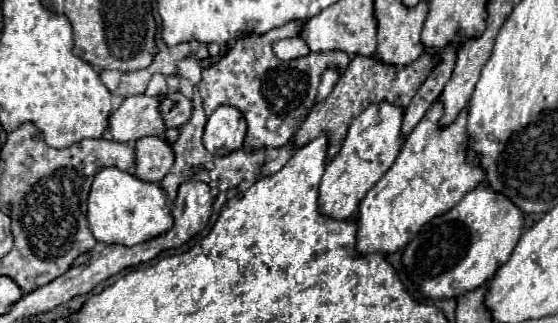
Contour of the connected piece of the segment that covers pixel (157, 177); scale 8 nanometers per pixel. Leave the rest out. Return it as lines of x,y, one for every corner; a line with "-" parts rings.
158,136
136,142
136,176
144,182
160,182
174,164
172,146

